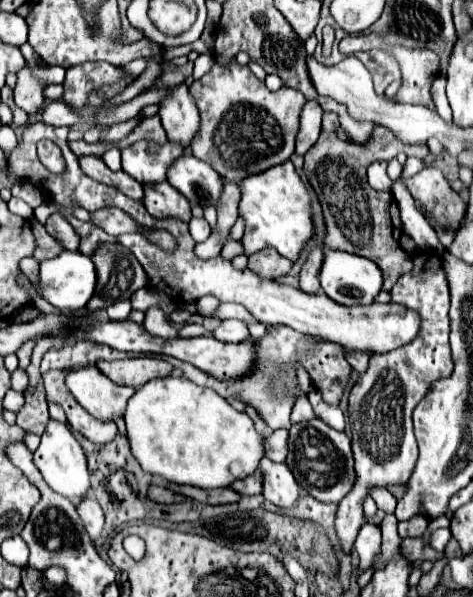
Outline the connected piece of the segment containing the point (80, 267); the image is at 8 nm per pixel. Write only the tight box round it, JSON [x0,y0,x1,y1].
[18,251,96,315]

